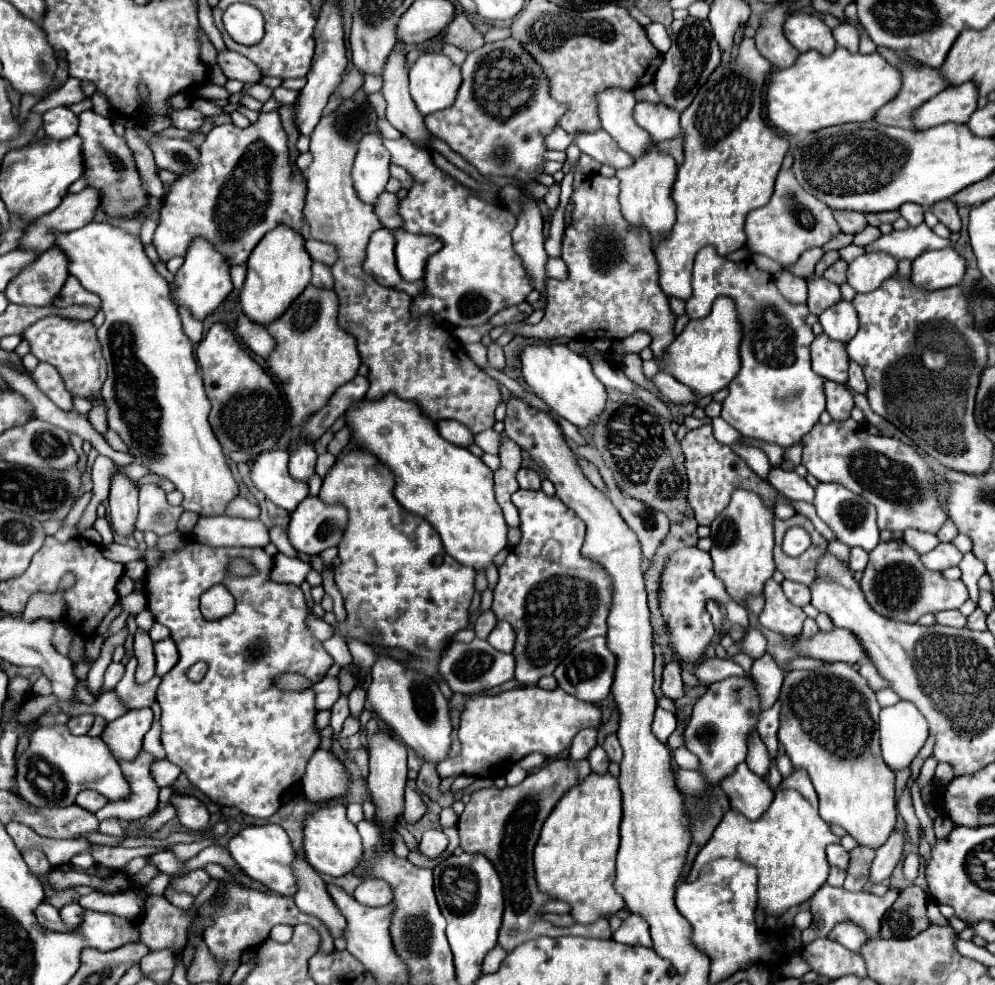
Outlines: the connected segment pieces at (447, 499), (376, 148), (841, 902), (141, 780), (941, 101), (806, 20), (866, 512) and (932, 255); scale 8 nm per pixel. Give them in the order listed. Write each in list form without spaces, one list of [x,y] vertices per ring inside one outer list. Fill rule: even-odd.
[[[387,394],[383,400],[375,402],[359,400],[347,410],[347,424],[353,428],[353,438],[361,440],[361,448],[375,454],[381,462],[385,460],[385,464],[393,470],[397,502],[405,510],[423,516],[439,532],[449,556],[461,564],[475,568],[477,572],[485,572],[485,568],[493,564],[495,556],[507,548],[509,528],[493,494],[493,470],[487,468],[481,458],[473,456],[467,448],[443,440],[437,432],[435,422],[425,418],[415,402],[399,400],[395,394]]]
[[[365,134],[359,140],[359,150],[353,164],[353,184],[357,196],[365,204],[375,204],[385,192],[389,180],[389,152],[379,134]]]
[[[829,884],[821,886],[815,896],[811,898],[811,914],[813,914],[813,922],[807,930],[803,930],[801,934],[801,942],[803,944],[811,944],[817,938],[825,938],[839,922],[853,922],[857,926],[861,926],[865,930],[865,934],[869,936],[869,940],[875,940],[879,936],[879,924],[883,914],[891,908],[891,904],[895,902],[897,892],[895,890],[887,890],[885,896],[875,896],[867,890],[861,892],[847,892],[843,888],[833,888]]]
[[[141,750],[137,760],[125,762],[121,760],[119,766],[125,774],[125,780],[131,786],[131,796],[127,800],[119,800],[119,802],[109,802],[105,808],[101,808],[101,814],[107,816],[99,816],[99,812],[95,814],[99,820],[105,818],[123,818],[123,820],[139,820],[145,818],[149,814],[153,814],[157,810],[157,794],[159,794],[159,786],[151,774],[151,766],[153,766],[155,758]]]
[[[965,82],[961,86],[949,86],[935,98],[921,104],[911,114],[911,120],[917,130],[927,130],[945,122],[965,124],[975,110],[977,110],[977,88],[975,84]]]
[[[801,10],[787,14],[783,32],[785,32],[785,38],[799,52],[817,50],[821,54],[831,54],[837,48],[831,28],[817,14],[807,14]]]
[[[819,484],[815,488],[815,508],[817,516],[835,532],[837,540],[847,546],[859,546],[871,552],[879,544],[879,528],[875,524],[875,506],[869,504],[863,496],[849,492],[841,484]]]
[[[955,248],[925,252],[913,260],[909,280],[921,290],[941,290],[951,288],[961,282],[965,274],[965,260],[955,252]]]

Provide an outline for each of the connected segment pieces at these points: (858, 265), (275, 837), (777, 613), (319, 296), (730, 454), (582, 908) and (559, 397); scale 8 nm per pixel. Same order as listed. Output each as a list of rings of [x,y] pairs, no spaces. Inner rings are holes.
[[[867,252],[855,258],[847,270],[847,282],[857,292],[871,292],[897,274],[897,260],[885,252]]]
[[[265,824],[265,826],[247,826],[237,836],[229,840],[227,846],[229,854],[237,862],[237,866],[253,880],[261,882],[265,888],[281,894],[281,896],[293,896],[291,892],[297,892],[295,876],[291,872],[291,862],[295,850],[291,848],[291,842],[285,834],[285,830],[277,824]]]
[[[773,578],[765,582],[763,594],[765,594],[765,608],[759,614],[759,622],[765,628],[775,630],[783,636],[799,636],[803,620],[807,618],[805,612],[787,600],[787,596],[781,590],[781,584],[777,584]]]
[[[309,284],[293,302],[291,306],[285,310],[283,316],[279,316],[275,322],[269,324],[269,334],[277,340],[275,350],[271,352],[271,356],[267,358],[269,364],[269,372],[279,378],[283,392],[287,396],[287,402],[291,406],[291,424],[293,426],[301,426],[303,420],[307,420],[307,416],[313,416],[317,410],[321,410],[327,400],[331,398],[331,394],[345,382],[349,382],[355,374],[357,368],[361,364],[359,352],[357,352],[357,344],[353,340],[353,336],[349,336],[345,330],[341,330],[341,326],[337,324],[337,308],[339,308],[339,300],[335,290],[325,290],[325,288],[313,288],[313,284]]]
[[[705,424],[697,430],[689,430],[685,434],[685,438],[681,440],[681,448],[685,454],[685,468],[687,468],[687,478],[689,478],[689,504],[695,512],[695,518],[701,526],[711,526],[713,518],[729,504],[731,492],[741,486],[747,490],[753,490],[757,494],[763,496],[763,500],[767,504],[775,504],[775,490],[763,482],[749,466],[743,458],[739,458],[731,448],[721,446],[711,432],[711,426]]]
[[[591,772],[581,784],[573,786],[557,802],[545,820],[539,842],[533,852],[535,876],[541,892],[571,904],[571,916],[579,924],[591,924],[597,918],[619,912],[625,902],[615,890],[615,856],[619,848],[621,790],[619,780],[605,772]]]
[[[539,344],[539,346],[527,346],[521,352],[521,364],[523,364],[523,376],[529,388],[547,404],[551,410],[575,424],[579,430],[591,426],[597,422],[597,416],[601,416],[601,408],[605,408],[607,392],[601,380],[593,374],[593,368],[587,358],[571,352],[565,344]]]

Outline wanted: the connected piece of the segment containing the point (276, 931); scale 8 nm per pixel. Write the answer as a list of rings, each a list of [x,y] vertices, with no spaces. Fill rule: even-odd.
[[[279,924],[279,926],[275,926],[273,930],[271,930],[271,940],[277,940],[277,942],[289,942],[291,940],[291,934],[293,934],[293,928],[291,926],[283,926],[283,924]]]

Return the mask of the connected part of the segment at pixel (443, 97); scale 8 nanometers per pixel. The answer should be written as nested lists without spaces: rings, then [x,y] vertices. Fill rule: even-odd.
[[[425,52],[409,70],[409,90],[421,114],[449,108],[461,86],[461,72],[445,54]]]

